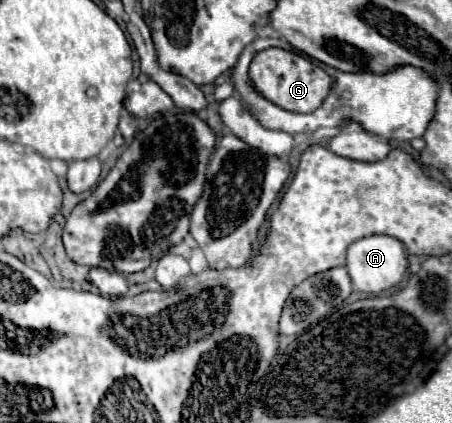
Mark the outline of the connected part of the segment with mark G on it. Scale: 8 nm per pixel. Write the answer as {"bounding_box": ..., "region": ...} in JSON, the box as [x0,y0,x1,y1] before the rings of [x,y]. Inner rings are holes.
{"bounding_box":[249,49,331,113],"region":[[[265,49],[259,51],[249,65],[249,81],[255,91],[263,95],[267,101],[279,105],[281,109],[295,113],[311,113],[315,111],[331,91],[331,77],[317,65],[313,65],[303,55],[285,49]]]}

